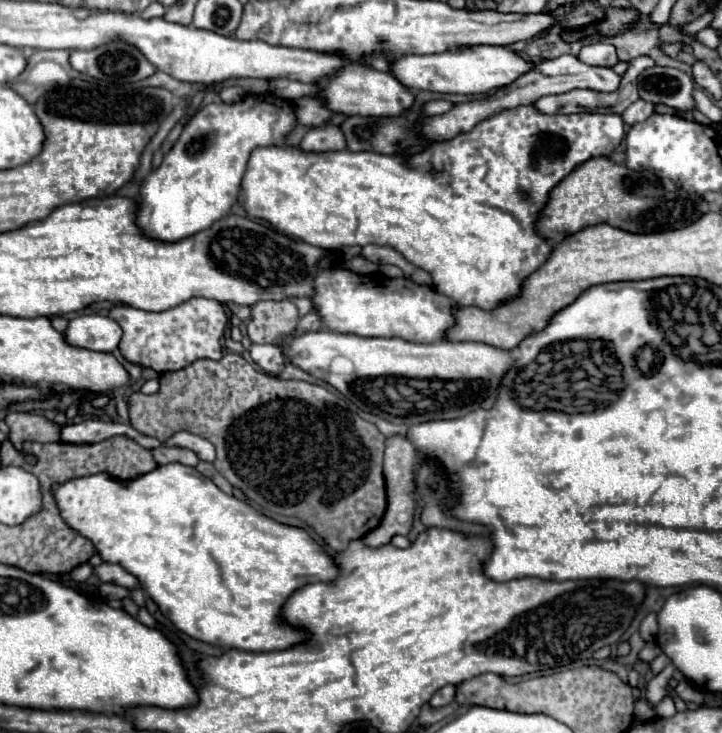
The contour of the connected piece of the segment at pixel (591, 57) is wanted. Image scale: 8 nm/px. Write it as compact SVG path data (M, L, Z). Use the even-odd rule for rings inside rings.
M595 42L595 44L587 44L581 48L579 60L589 64L589 66L613 66L617 64L617 54L615 54L615 46L607 44L607 42Z

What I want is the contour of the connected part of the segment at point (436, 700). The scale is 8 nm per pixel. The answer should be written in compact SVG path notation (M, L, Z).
M449 684L449 686L443 686L441 690L437 690L437 692L433 694L433 698L429 700L429 704L431 704L433 708L441 708L441 706L451 704L453 698L455 698L455 686Z

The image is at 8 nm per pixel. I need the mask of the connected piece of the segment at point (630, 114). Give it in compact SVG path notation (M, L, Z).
M629 106L621 114L621 118L625 124L637 124L637 122L643 122L645 118L649 118L653 112L655 112L655 106Z

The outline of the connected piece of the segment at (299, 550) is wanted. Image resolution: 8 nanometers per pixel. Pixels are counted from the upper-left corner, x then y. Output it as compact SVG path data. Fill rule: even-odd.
M171 462L169 466L157 466L157 470L151 470L149 474L141 474L137 478L129 478L129 482L121 482L119 478L113 478L111 474L99 472L93 476L83 476L83 478L71 478L67 482L55 484L53 486L53 494L55 494L55 502L57 508L61 512L61 518L73 526L73 530L77 530L79 534L85 534L85 538L89 538L97 550L97 554L101 556L101 560L111 562L111 564L119 564L123 566L129 574L133 574L139 582L139 586L149 594L149 598L159 606L161 614L165 618L169 618L181 632L185 632L191 638L197 638L201 642L219 646L223 650L227 648L237 648L237 650L257 650L257 652L269 652L269 650L285 650L289 646L295 646L297 642L307 638L305 630L295 630L289 624L279 620L281 614L281 606L285 602L285 598L289 598L289 594L293 594L297 588L311 584L311 582L331 582L337 578L337 568L333 564L333 558L329 554L325 554L319 544L315 544L309 534L301 528L293 528L293 526L285 526L285 524L277 524L275 520L259 514L255 508L247 506L245 502L237 500L235 496L229 496L225 492L221 492L211 478L203 476L197 468L179 464L179 462Z

